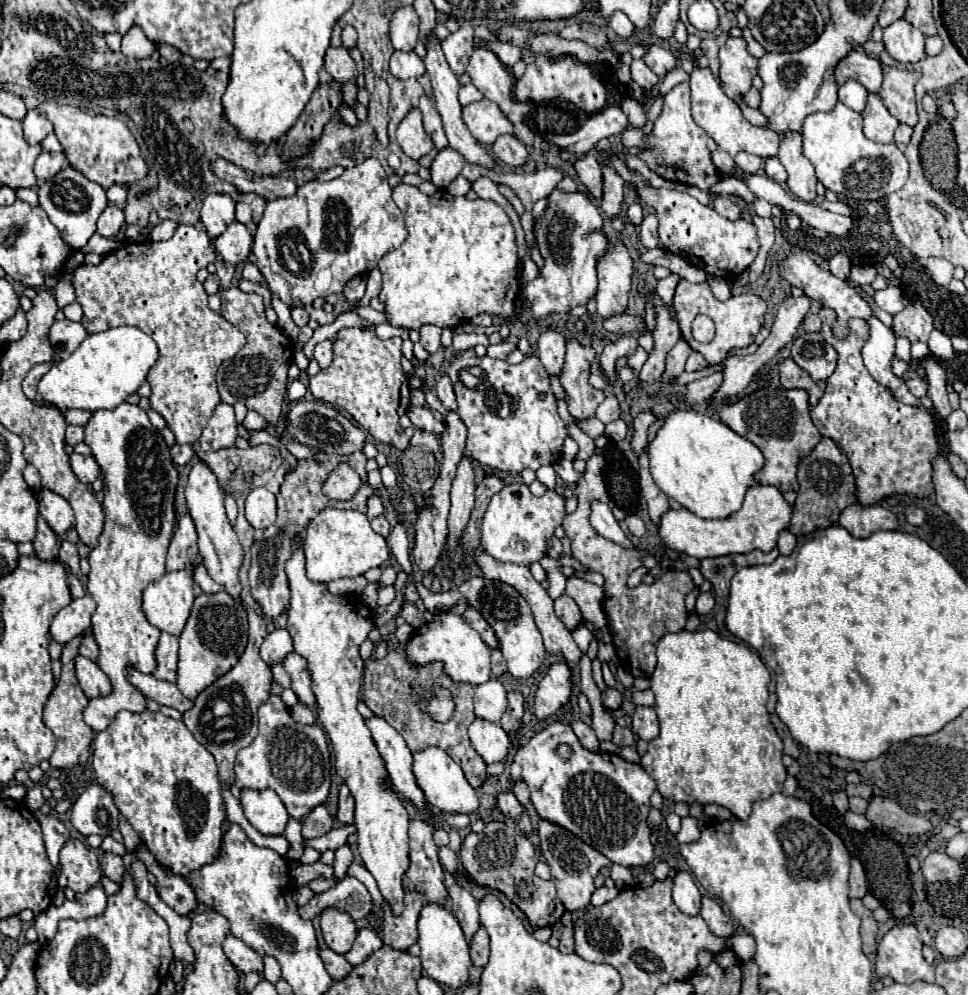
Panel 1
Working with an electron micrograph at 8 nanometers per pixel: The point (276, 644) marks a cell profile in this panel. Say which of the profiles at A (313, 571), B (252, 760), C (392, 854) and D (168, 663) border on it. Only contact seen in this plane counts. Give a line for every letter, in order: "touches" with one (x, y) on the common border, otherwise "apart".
A: apart
B: apart
C: touches (291, 637)
D: apart

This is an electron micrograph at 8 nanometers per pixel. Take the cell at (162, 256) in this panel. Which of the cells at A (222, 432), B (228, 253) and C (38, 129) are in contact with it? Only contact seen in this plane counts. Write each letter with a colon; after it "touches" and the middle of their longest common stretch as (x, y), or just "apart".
A: touches (207, 422)
B: touches (214, 248)
C: apart

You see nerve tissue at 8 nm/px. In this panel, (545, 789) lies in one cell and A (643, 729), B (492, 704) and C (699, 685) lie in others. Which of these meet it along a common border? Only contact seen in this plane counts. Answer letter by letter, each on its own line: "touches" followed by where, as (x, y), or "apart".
A: apart
B: apart
C: touches (648, 774)

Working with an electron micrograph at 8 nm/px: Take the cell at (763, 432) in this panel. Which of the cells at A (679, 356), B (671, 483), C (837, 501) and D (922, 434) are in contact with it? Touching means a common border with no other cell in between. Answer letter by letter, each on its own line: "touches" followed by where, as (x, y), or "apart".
A: apart
B: touches (747, 440)
C: touches (800, 460)
D: touches (814, 424)

